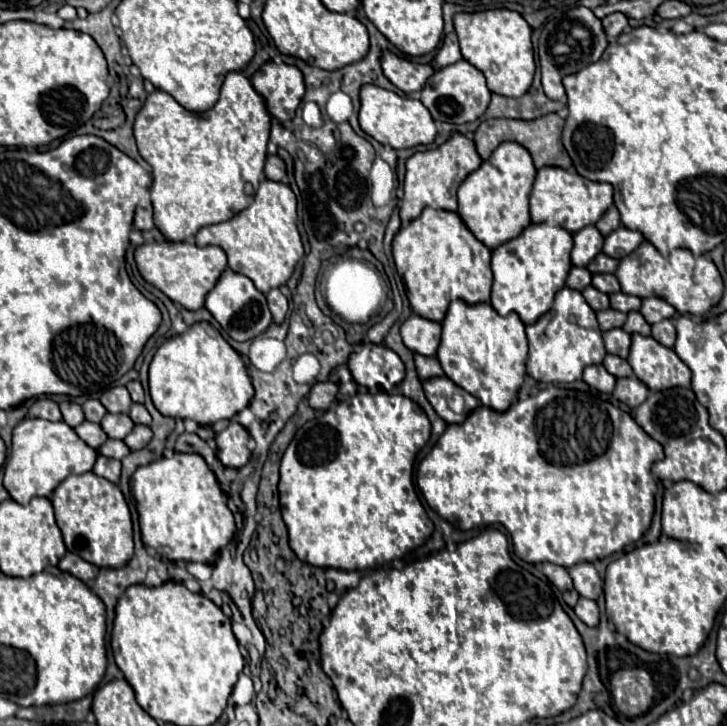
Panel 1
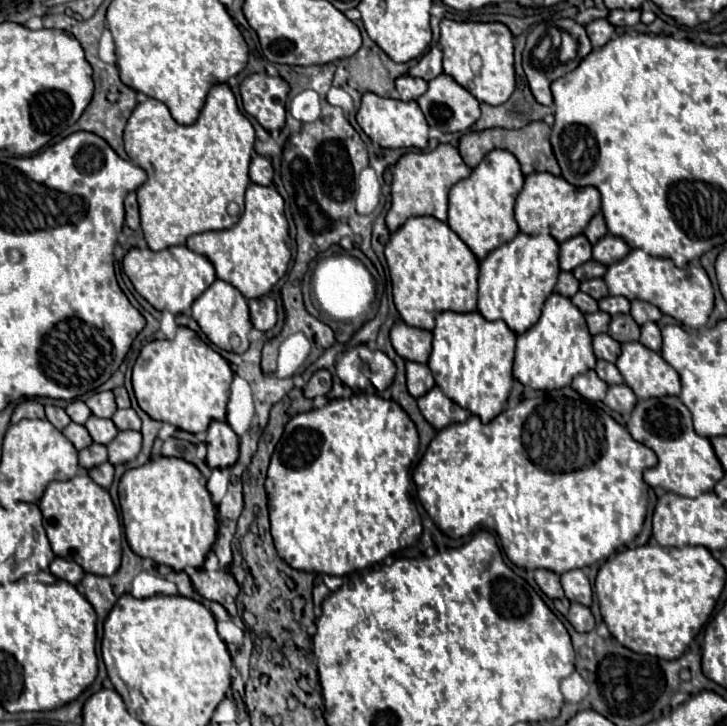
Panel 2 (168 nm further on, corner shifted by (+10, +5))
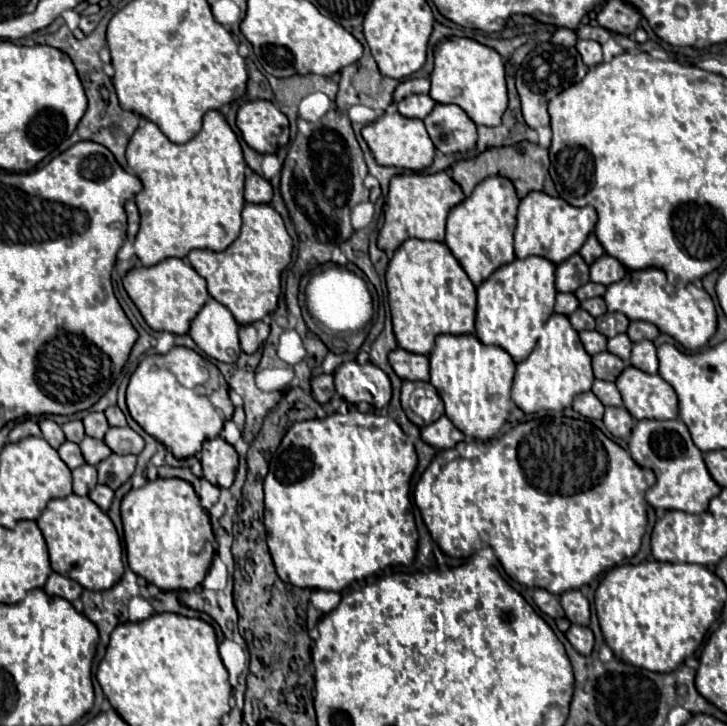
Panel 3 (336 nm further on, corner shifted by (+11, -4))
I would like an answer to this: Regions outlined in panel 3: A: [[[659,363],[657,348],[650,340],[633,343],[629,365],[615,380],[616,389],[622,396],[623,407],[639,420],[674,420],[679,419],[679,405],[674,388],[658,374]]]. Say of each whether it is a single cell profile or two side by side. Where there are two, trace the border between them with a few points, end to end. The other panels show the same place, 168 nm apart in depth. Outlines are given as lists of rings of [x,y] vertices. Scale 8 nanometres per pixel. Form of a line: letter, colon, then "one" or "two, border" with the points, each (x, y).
A: two, border (629, 365), (631, 364), (650, 374), (656, 373)

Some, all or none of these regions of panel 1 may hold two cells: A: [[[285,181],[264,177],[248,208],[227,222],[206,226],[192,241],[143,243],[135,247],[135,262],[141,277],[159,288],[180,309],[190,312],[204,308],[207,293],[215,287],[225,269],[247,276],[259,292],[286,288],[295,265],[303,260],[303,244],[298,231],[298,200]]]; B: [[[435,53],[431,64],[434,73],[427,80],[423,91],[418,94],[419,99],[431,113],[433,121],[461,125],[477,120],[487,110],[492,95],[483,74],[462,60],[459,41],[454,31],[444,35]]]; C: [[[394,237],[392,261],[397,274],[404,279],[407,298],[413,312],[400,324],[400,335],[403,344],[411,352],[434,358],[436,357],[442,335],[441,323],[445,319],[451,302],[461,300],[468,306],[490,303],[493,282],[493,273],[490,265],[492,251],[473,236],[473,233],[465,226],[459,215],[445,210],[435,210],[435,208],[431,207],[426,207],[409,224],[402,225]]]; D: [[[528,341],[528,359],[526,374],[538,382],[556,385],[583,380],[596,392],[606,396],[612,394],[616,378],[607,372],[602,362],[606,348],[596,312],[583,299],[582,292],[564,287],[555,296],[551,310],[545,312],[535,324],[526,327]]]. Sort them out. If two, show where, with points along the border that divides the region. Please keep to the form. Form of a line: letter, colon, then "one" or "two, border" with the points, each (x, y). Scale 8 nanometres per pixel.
A: two, border (191, 241), (200, 246), (216, 245), (226, 255), (228, 268)
B: two, border (461, 59), (447, 65), (434, 71)
C: two, border (413, 313), (427, 319), (440, 323)
D: two, border (601, 364), (589, 366), (581, 374), (581, 378)

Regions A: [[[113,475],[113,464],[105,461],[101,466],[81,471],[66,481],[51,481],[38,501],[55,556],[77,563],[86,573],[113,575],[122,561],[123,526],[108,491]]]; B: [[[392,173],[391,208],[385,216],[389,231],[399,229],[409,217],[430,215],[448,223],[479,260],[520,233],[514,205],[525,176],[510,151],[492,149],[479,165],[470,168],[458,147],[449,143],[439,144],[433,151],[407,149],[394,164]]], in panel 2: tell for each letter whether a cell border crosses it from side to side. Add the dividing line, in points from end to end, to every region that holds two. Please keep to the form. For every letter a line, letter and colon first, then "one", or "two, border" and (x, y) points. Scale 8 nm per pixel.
A: two, border (87, 471), (88, 475), (98, 485), (108, 489)
B: two, border (471, 168), (470, 173), (461, 178), (447, 193), (446, 221)

